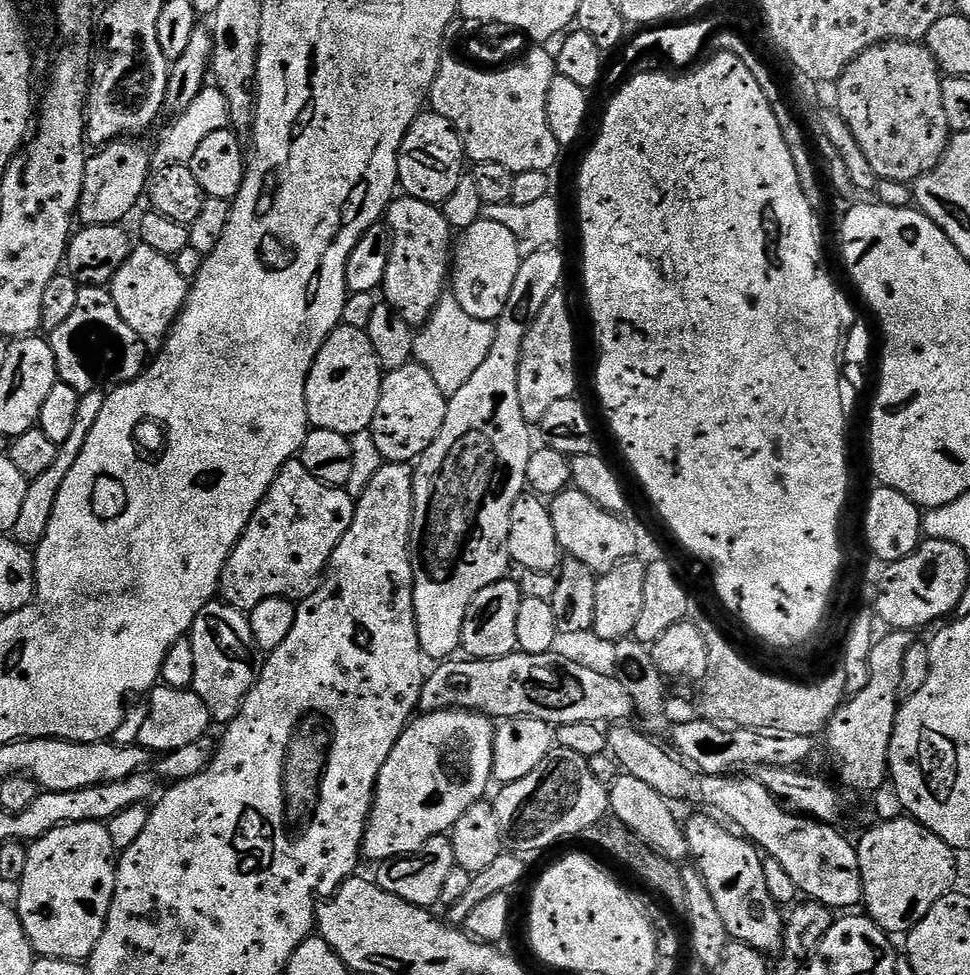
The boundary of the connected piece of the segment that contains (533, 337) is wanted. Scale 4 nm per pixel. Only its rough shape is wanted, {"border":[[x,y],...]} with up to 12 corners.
{"border":[[563,291],[528,326],[518,402],[529,426],[576,392],[576,328]]}

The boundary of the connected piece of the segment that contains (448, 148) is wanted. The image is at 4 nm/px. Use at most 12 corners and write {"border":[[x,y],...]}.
{"border":[[424,110],[404,136],[403,195],[440,206],[465,176],[454,126]]}

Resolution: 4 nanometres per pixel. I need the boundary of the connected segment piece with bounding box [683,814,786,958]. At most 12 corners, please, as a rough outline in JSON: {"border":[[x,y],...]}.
{"border":[[719,819],[683,825],[733,941],[783,953],[759,847]]}

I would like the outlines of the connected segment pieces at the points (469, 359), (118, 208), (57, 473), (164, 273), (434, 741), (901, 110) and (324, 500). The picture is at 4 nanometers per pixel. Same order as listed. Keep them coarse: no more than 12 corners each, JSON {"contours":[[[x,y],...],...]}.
{"contours":[[[448,294],[415,333],[415,363],[451,398],[494,346],[495,327]],[[136,138],[84,161],[78,220],[125,223],[143,201],[152,152]],[[103,391],[86,392],[58,458],[28,481],[10,533],[25,548],[42,542],[66,474],[102,414]],[[137,243],[110,291],[126,326],[164,338],[189,280]],[[417,715],[378,774],[363,855],[418,850],[493,783],[493,717]],[[920,42],[867,48],[835,111],[880,180],[948,149],[942,73]],[[288,460],[228,556],[247,614],[314,594],[356,500]]]}

